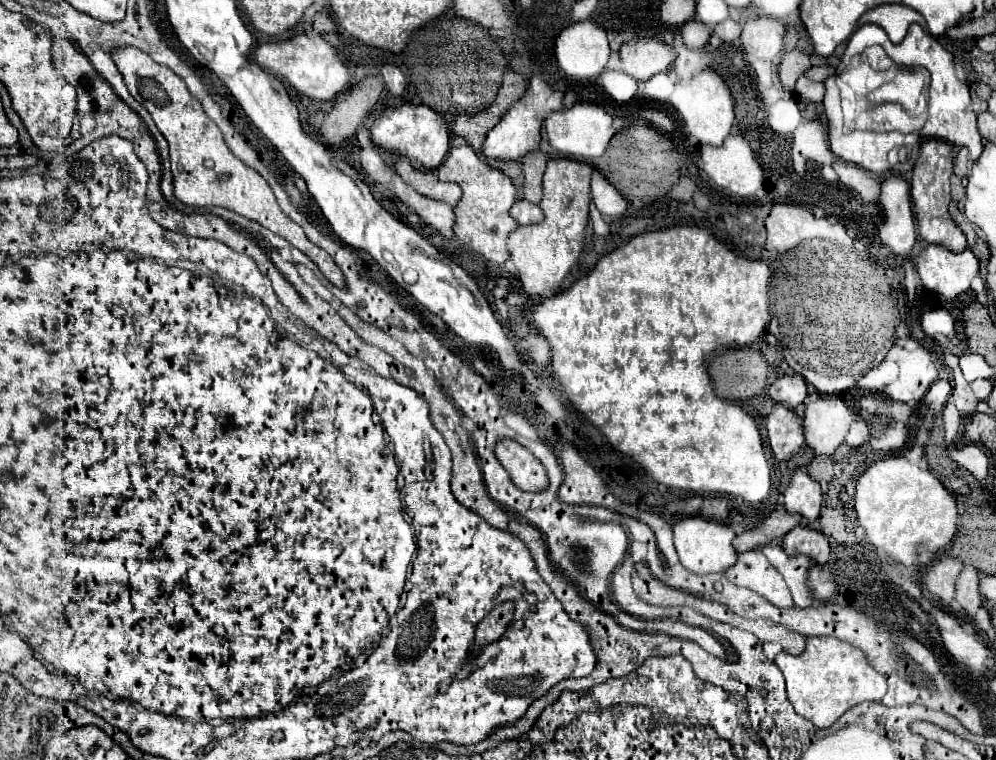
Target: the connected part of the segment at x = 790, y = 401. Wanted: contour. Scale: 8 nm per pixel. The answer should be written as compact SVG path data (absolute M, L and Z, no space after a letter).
M784 375L778 377L772 385L770 385L770 397L776 403L786 405L788 409L796 409L800 403L804 403L808 391L806 391L806 381L800 375Z

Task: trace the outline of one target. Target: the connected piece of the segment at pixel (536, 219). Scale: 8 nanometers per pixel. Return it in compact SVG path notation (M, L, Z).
M522 199L522 201L516 201L510 209L510 215L520 223L520 225L532 225L532 223L540 223L544 219L544 213L538 205Z

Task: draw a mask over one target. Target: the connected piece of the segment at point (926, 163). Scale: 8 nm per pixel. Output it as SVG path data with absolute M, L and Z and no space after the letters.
M930 139L922 143L920 157L912 169L912 183L910 183L910 195L912 195L912 207L914 207L914 219L918 223L918 233L926 243L934 243L940 247L946 247L954 253L960 253L966 249L966 237L960 233L958 225L948 215L948 203L950 203L950 177L952 177L952 147L946 145L946 141Z

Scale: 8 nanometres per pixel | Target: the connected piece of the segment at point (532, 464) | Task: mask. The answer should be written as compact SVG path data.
M504 439L496 445L496 457L520 489L524 489L524 491L546 489L548 477L546 477L542 463L536 457L532 457L532 453L528 449L524 449L522 445L518 445L510 439Z

